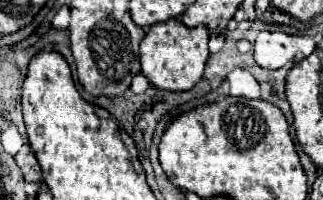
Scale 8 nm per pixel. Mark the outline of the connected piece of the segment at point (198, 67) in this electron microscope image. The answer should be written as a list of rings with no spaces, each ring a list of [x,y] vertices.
[[[179,20],[169,22],[157,22],[157,26],[151,26],[145,38],[141,40],[141,72],[149,78],[151,84],[163,90],[181,92],[191,90],[197,80],[203,76],[203,68],[209,60],[209,28],[207,26],[195,26],[189,28]]]

